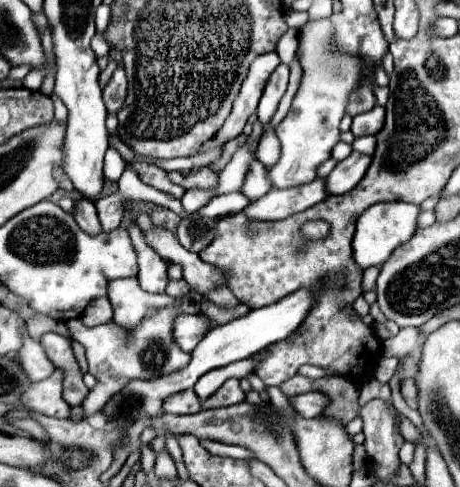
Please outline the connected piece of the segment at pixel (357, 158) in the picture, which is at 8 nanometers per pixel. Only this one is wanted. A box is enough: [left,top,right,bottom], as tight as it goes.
[327,151,371,195]

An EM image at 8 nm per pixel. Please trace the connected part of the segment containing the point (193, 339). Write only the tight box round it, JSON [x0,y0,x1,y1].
[173,313,209,353]

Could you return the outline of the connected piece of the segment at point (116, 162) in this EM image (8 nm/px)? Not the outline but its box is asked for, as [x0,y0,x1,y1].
[103,147,125,181]

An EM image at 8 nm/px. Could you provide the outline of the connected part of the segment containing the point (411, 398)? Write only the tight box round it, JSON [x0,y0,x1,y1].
[401,379,417,407]

